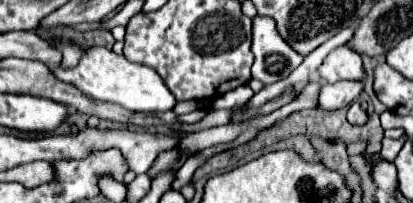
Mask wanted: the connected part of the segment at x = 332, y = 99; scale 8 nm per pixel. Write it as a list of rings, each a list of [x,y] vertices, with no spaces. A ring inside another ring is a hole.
[[[338,81],[334,85],[322,83],[320,95],[318,95],[318,109],[322,109],[322,111],[342,109],[358,97],[362,87],[364,87],[362,81]]]

